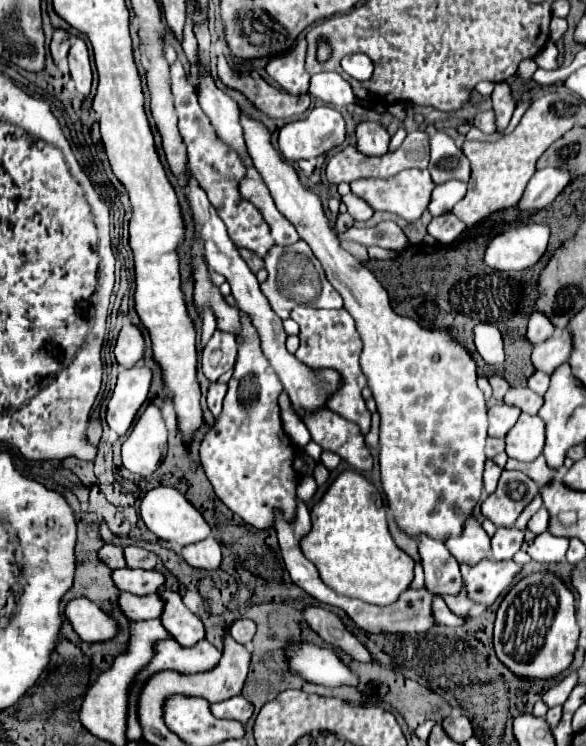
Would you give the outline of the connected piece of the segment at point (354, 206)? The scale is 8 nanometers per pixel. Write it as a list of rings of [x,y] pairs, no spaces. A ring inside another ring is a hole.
[[[352,192],[346,194],[346,196],[342,196],[342,202],[346,204],[348,214],[350,214],[354,220],[368,220],[368,218],[374,214],[374,210],[372,210],[362,198],[354,196]]]

